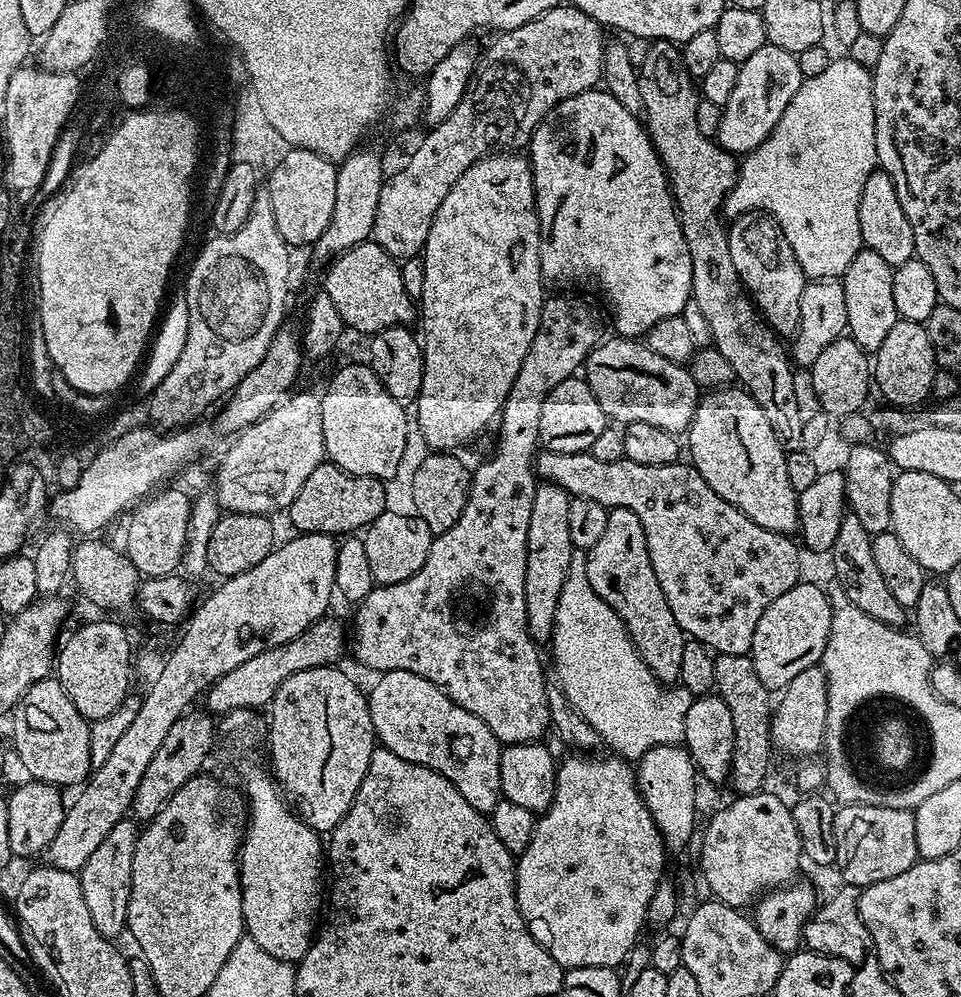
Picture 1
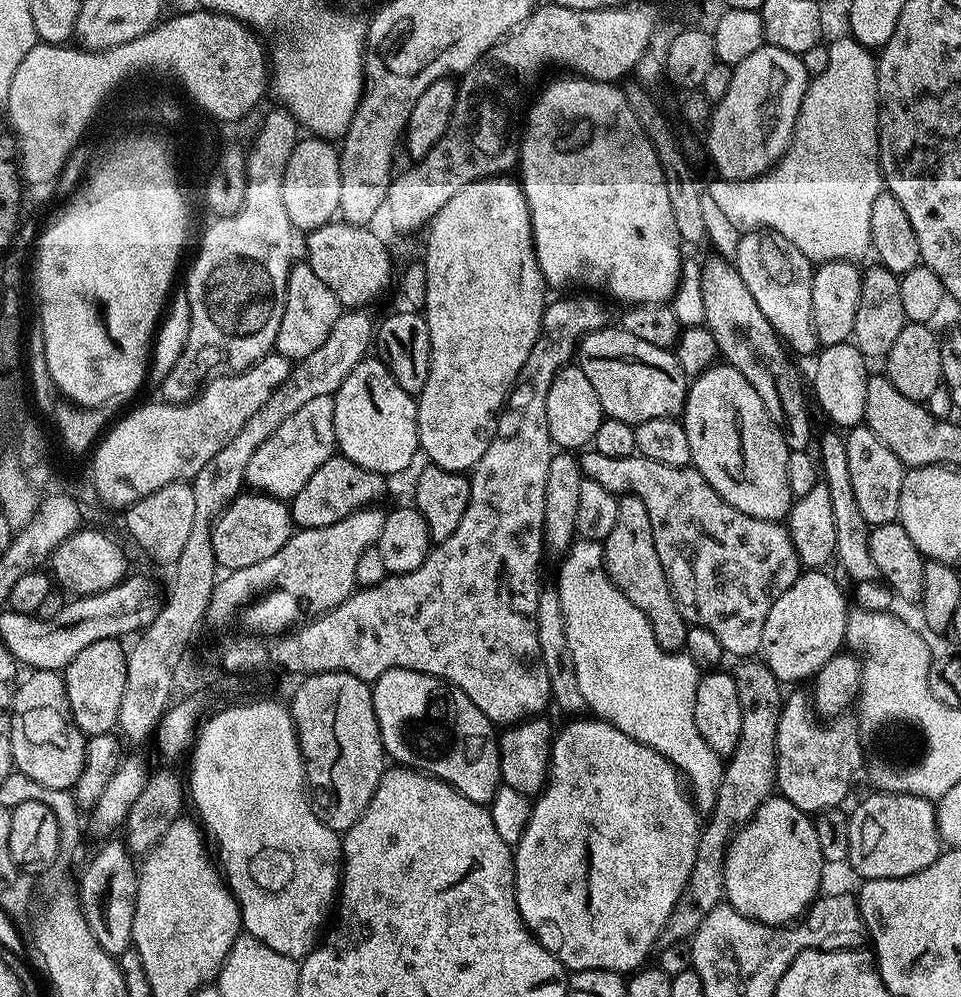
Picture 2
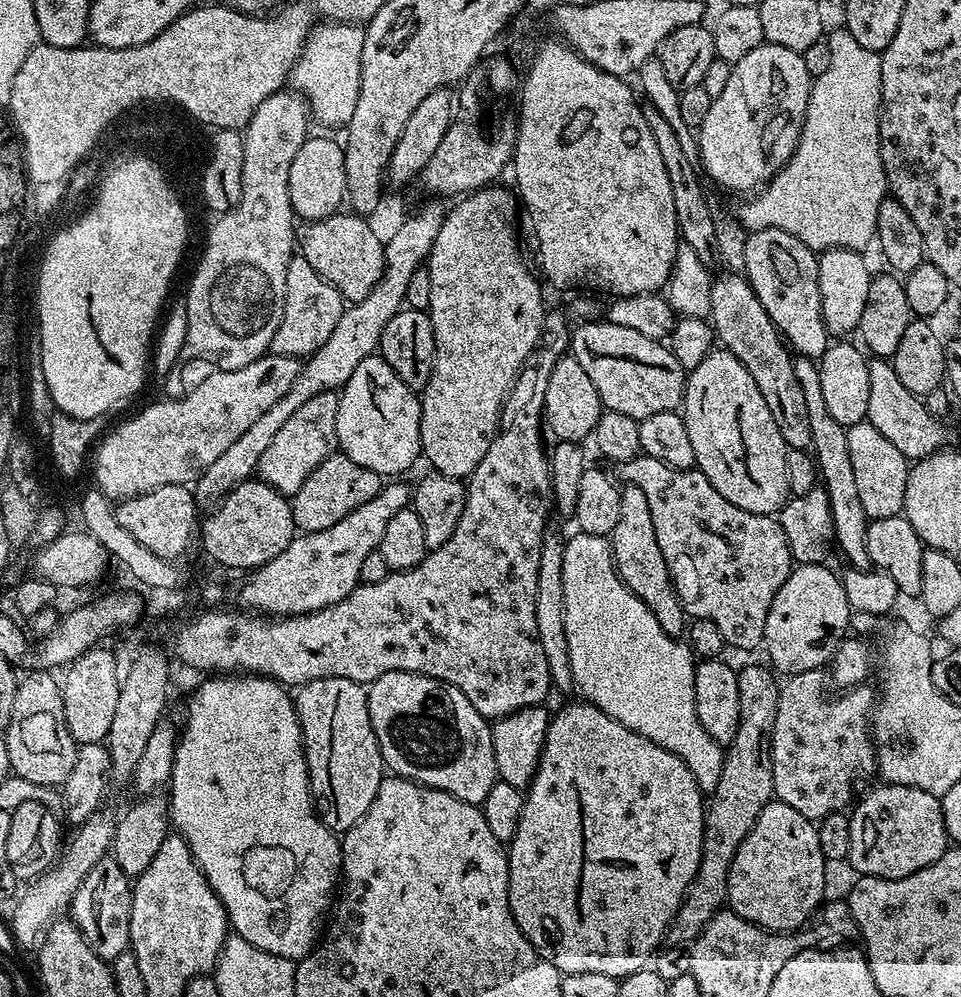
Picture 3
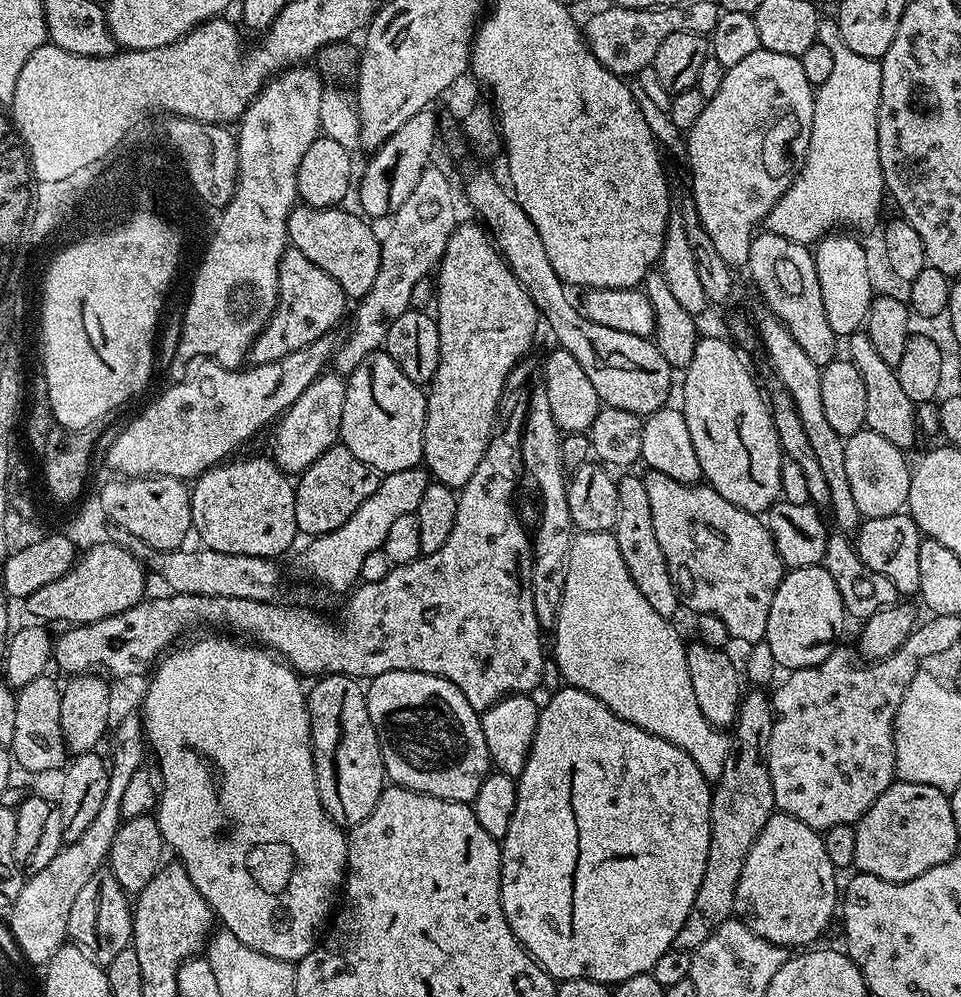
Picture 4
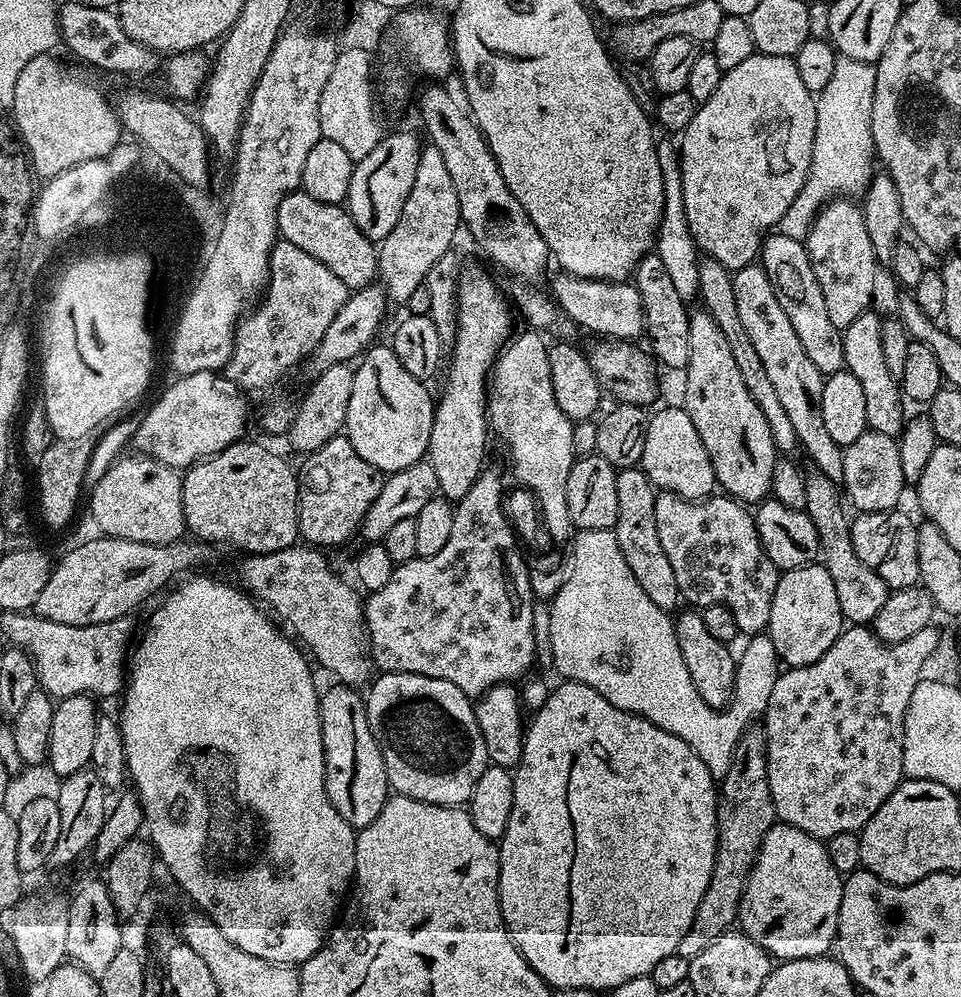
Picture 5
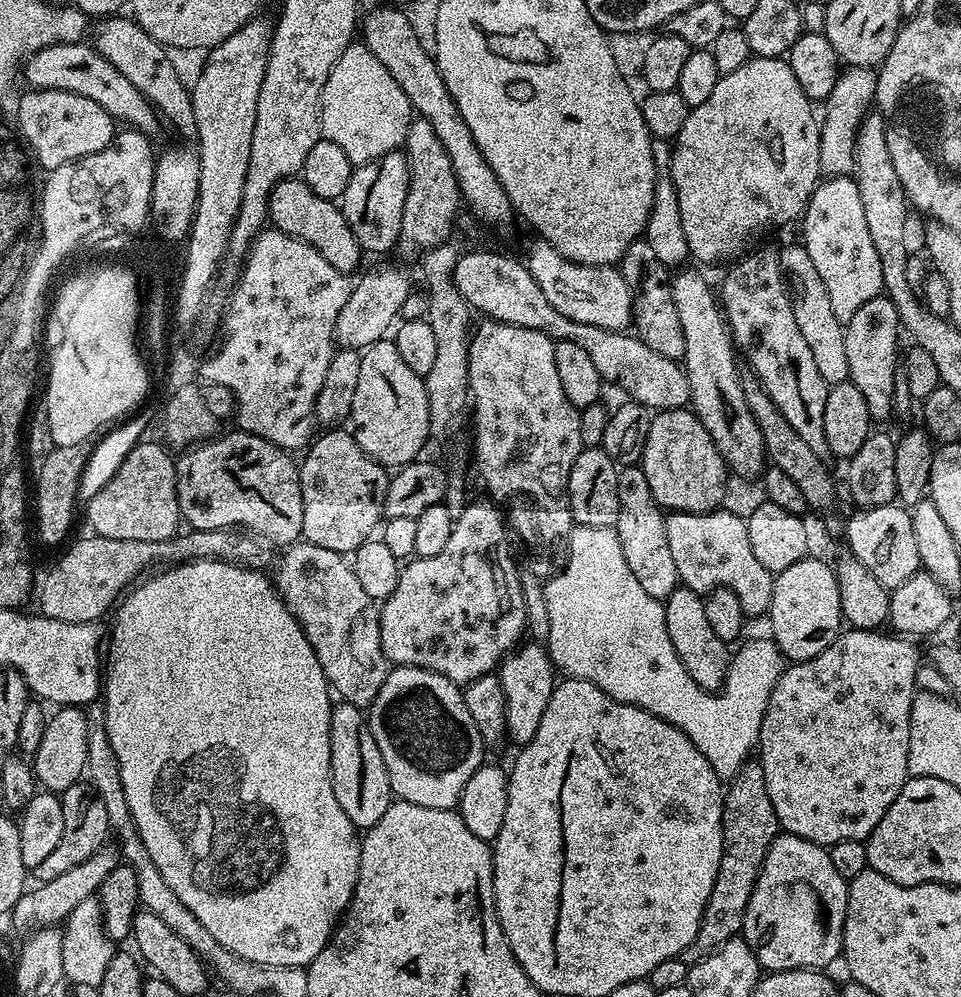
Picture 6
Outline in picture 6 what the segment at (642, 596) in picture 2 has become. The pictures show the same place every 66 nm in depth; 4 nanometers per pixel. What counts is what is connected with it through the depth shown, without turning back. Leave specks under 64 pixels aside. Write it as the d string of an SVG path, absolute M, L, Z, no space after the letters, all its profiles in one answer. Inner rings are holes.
M639 466L621 467L618 471L618 522L615 527L618 542L622 542L622 554L626 554L626 562L630 562L630 570L634 578L638 578L642 590L661 602L678 587L665 515L665 509L661 508L654 494L650 494L650 482L646 482L644 469Z

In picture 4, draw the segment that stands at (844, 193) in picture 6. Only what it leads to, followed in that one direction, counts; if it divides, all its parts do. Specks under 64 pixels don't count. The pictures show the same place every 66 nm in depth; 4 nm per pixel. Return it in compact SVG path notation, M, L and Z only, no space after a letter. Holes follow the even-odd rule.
M829 234L814 248L822 306L826 306L826 322L830 322L830 330L834 330L837 338L847 338L865 327L874 299L863 243L852 236L855 235Z

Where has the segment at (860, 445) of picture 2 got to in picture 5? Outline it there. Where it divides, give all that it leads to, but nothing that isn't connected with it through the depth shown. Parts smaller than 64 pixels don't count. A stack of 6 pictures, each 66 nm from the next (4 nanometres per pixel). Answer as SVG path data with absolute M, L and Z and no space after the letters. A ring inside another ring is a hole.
M871 430L864 432L857 441L845 445L843 456L842 481L849 503L855 506L855 511L878 513L893 511L906 490L899 457L899 443L892 436Z

